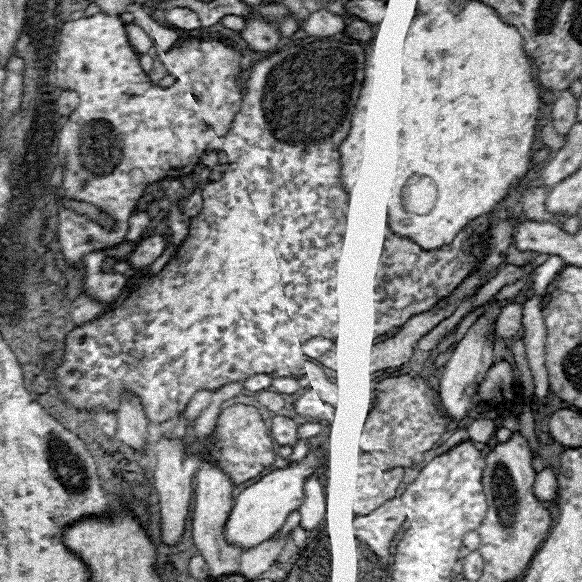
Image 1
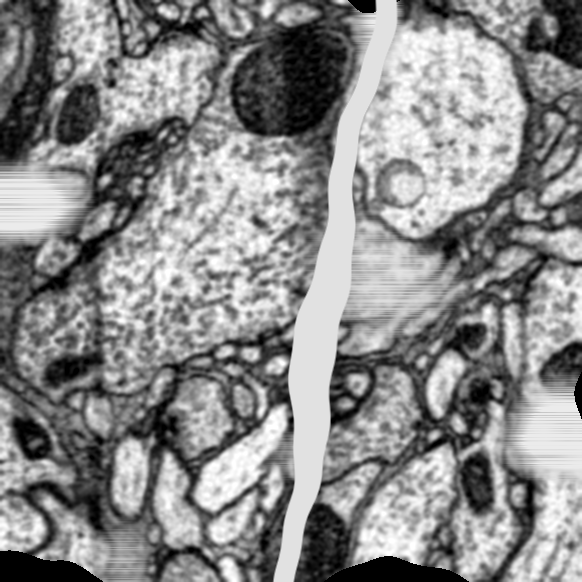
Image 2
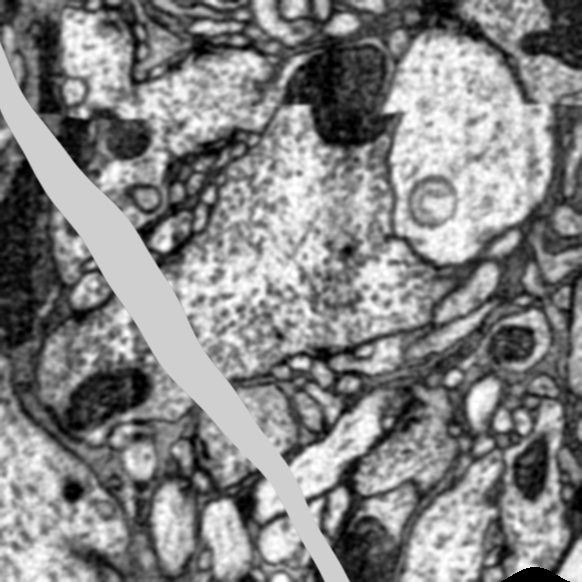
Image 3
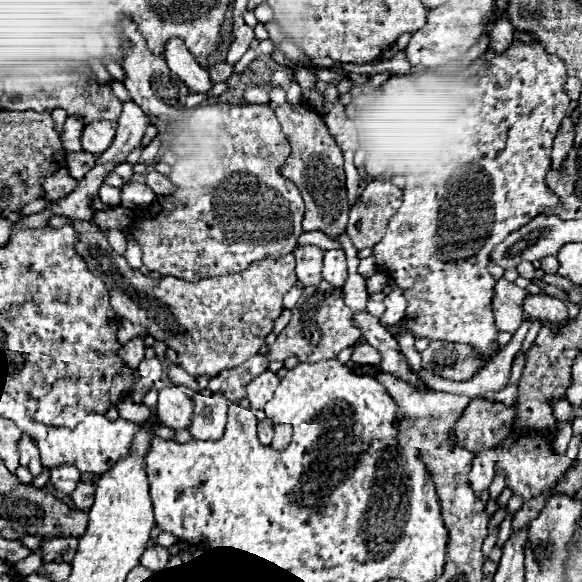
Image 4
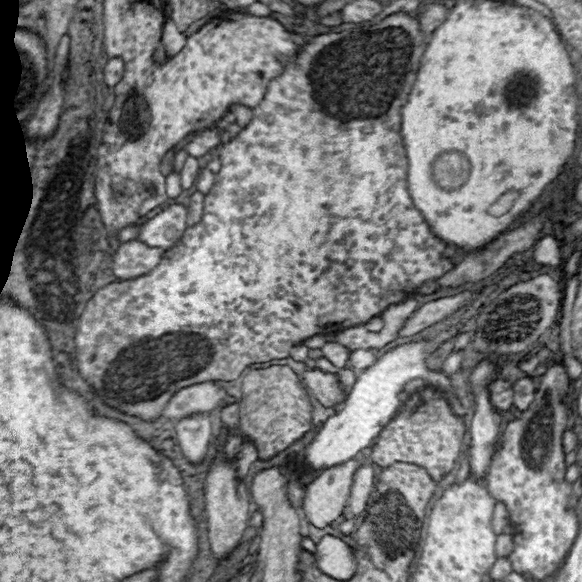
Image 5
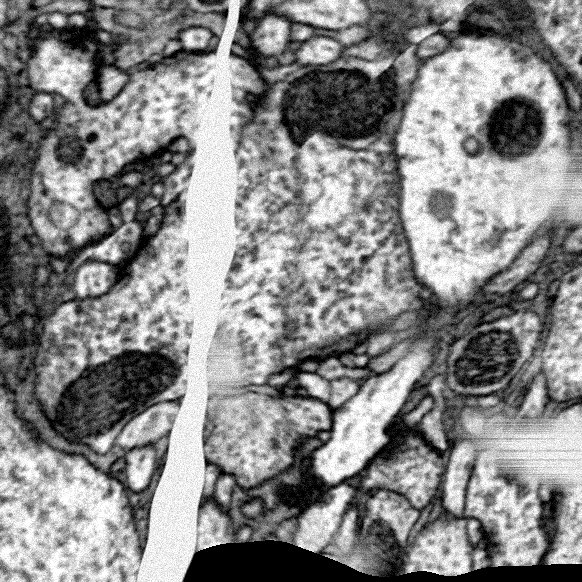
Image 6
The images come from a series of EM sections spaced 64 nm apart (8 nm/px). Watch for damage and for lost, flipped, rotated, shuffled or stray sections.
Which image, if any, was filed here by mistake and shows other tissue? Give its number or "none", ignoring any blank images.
4

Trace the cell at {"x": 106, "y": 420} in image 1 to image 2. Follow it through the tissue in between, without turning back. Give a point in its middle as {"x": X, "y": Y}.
{"x": 75, "y": 402}

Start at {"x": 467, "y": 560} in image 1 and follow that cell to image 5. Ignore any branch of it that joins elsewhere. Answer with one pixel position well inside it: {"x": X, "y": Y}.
{"x": 504, "y": 567}

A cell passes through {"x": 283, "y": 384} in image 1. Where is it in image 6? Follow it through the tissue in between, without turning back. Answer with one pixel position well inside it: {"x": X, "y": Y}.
{"x": 318, "y": 388}

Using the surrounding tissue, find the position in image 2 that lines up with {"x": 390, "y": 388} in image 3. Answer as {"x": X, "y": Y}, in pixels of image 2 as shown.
{"x": 361, "y": 370}

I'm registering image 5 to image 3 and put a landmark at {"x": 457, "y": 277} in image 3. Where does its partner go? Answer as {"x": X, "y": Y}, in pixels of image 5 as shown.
{"x": 472, "y": 246}

